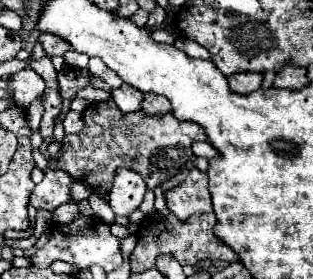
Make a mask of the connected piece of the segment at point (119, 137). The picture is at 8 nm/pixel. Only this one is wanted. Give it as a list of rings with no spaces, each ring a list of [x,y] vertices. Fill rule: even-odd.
[[[114,100],[90,104],[84,110],[84,124],[86,126],[80,134],[66,134],[64,154],[58,158],[58,162],[50,162],[50,166],[66,170],[70,176],[74,176],[74,180],[86,182],[94,192],[90,196],[94,216],[109,225],[115,222],[115,215],[104,200],[104,195],[110,192],[110,186],[114,184],[114,174],[120,168],[138,172],[150,184],[150,190],[154,190],[162,182],[174,178],[182,168],[188,166],[188,162],[194,160],[194,142],[208,140],[202,126],[194,122],[180,122],[172,114],[124,114],[122,110],[118,110]]]

